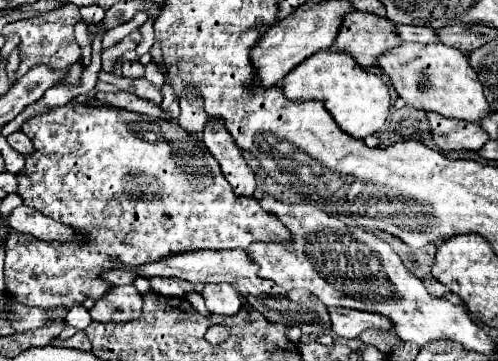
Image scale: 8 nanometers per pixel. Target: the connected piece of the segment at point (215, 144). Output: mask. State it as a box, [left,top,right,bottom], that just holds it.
[203,120,255,196]

